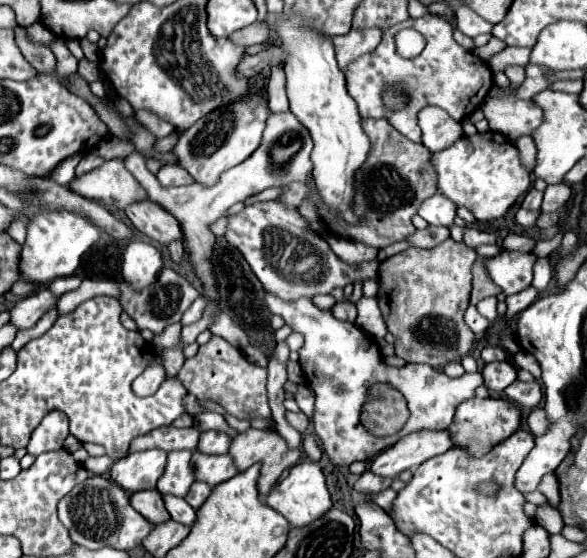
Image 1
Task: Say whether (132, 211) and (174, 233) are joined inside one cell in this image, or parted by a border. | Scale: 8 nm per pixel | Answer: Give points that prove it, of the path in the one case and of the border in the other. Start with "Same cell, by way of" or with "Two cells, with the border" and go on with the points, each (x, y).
Same cell, by way of (153, 220)

